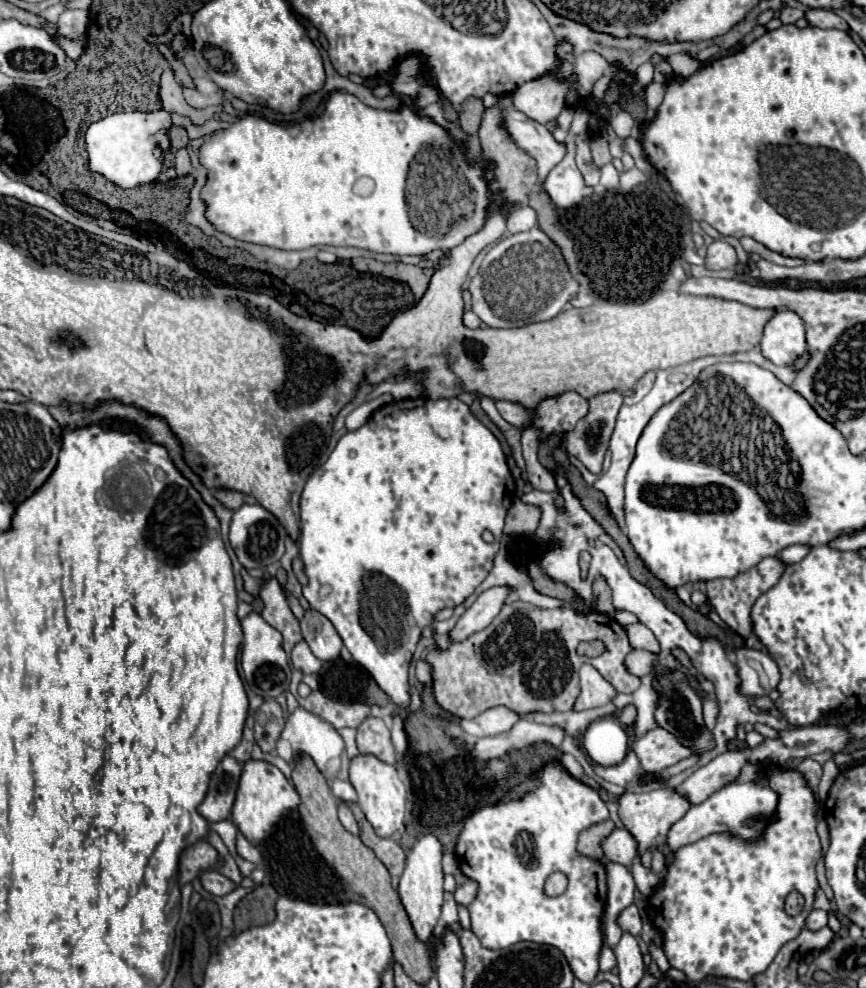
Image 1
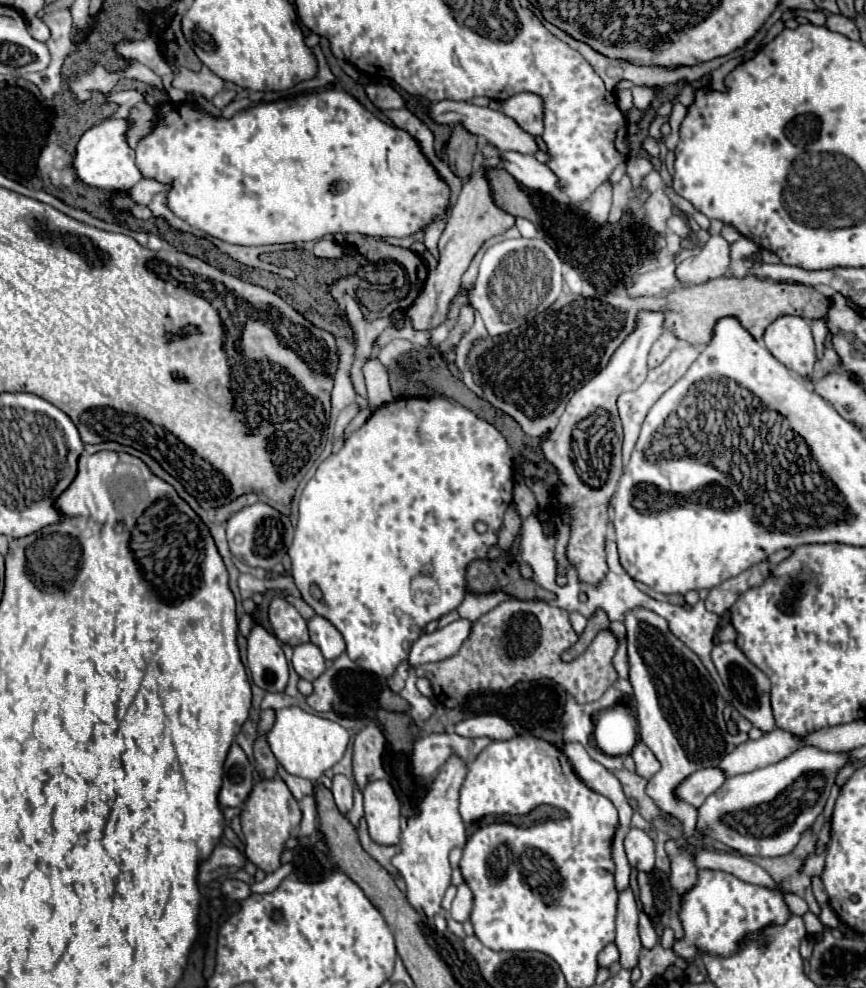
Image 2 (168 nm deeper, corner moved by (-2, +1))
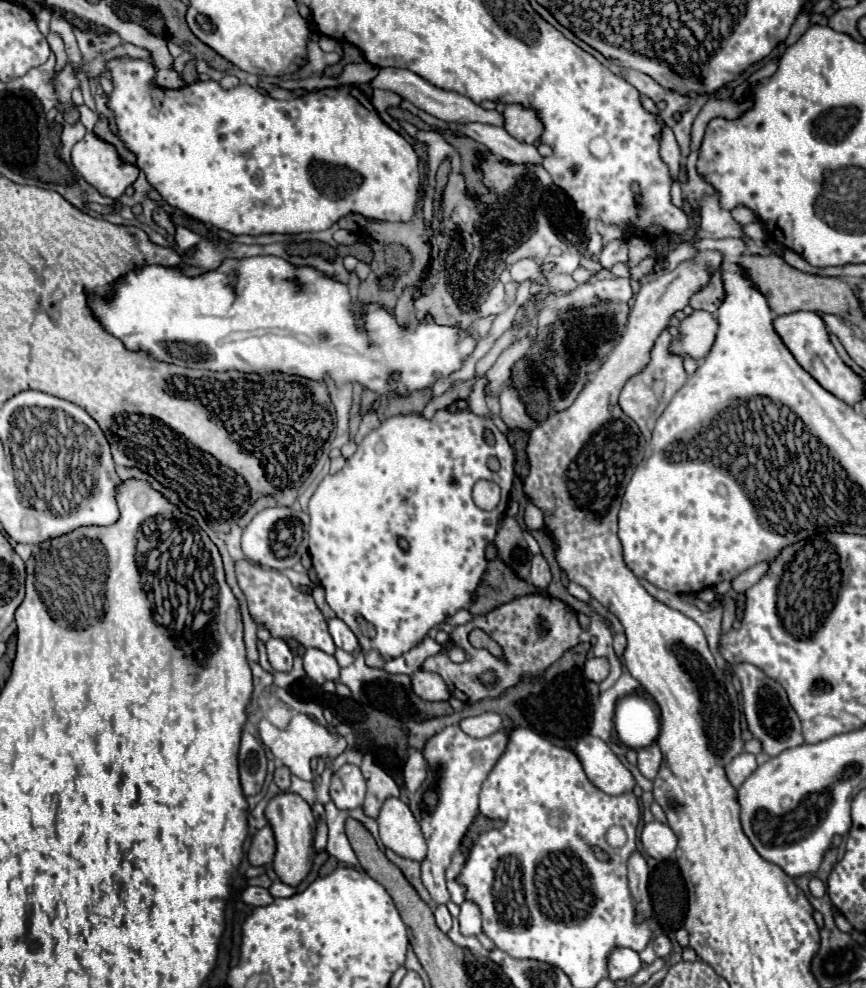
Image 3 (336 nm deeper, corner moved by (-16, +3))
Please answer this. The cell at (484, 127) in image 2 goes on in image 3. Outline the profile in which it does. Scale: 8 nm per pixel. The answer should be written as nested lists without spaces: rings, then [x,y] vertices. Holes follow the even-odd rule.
[[[380,68],[378,70],[378,76],[370,82],[370,86],[372,88],[382,88],[382,90],[396,92],[404,100],[412,102],[414,106],[422,108],[424,112],[428,112],[428,114],[444,120],[444,122],[460,122],[460,124],[466,124],[466,122],[476,120],[476,122],[484,122],[484,124],[500,124],[500,114],[496,110],[482,110],[470,98],[460,96],[456,92],[448,92],[448,90],[436,88],[428,80],[424,80],[422,76],[418,76],[418,74],[414,74],[412,70],[406,70],[406,68]]]

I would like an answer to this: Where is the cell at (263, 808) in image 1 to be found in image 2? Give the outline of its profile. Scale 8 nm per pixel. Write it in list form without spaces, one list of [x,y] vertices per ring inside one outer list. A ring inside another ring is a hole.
[[[262,778],[254,784],[248,800],[244,802],[240,822],[242,822],[242,834],[246,844],[246,856],[250,862],[254,862],[260,870],[274,872],[280,866],[280,854],[284,848],[284,842],[288,840],[294,826],[298,826],[302,820],[302,812],[298,808],[298,802],[290,794],[288,786],[280,778]]]

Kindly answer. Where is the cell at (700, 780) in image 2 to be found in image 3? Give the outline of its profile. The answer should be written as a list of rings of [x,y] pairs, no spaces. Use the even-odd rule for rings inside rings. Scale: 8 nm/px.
[[[742,752],[742,754],[738,754],[738,756],[728,764],[728,768],[726,768],[728,780],[732,780],[732,784],[738,788],[756,768],[758,768],[756,756],[754,756],[754,754],[748,754],[748,752]]]

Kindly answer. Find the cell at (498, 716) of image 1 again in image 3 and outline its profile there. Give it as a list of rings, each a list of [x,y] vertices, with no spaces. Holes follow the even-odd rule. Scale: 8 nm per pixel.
[[[484,712],[480,716],[464,718],[460,722],[460,728],[472,738],[486,738],[486,736],[498,732],[500,726],[502,726],[502,716],[496,712]]]

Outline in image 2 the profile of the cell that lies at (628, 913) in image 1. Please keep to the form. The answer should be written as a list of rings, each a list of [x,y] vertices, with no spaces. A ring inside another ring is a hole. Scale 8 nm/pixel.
[[[640,912],[638,916],[640,916],[638,928],[640,928],[640,940],[642,940],[642,946],[644,946],[644,948],[652,948],[652,946],[658,942],[656,930],[652,928],[652,922],[650,922],[650,918],[648,918],[644,912]]]

